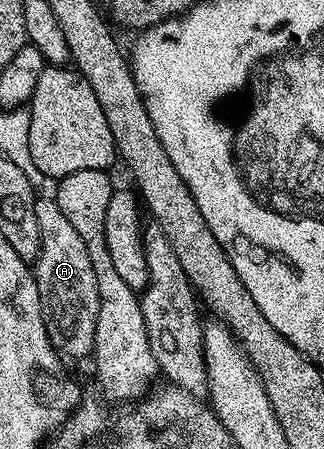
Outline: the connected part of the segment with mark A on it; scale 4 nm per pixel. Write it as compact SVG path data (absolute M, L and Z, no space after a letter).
M38 199L35 206L35 218L39 218L39 234L41 235L41 252L32 265L33 277L39 286L39 302L43 310L45 325L53 346L62 357L88 357L95 342L95 322L99 318L99 286L95 286L95 270L91 270L91 258L87 258L87 246L83 246L83 238L67 222L63 210L59 210L56 199Z

